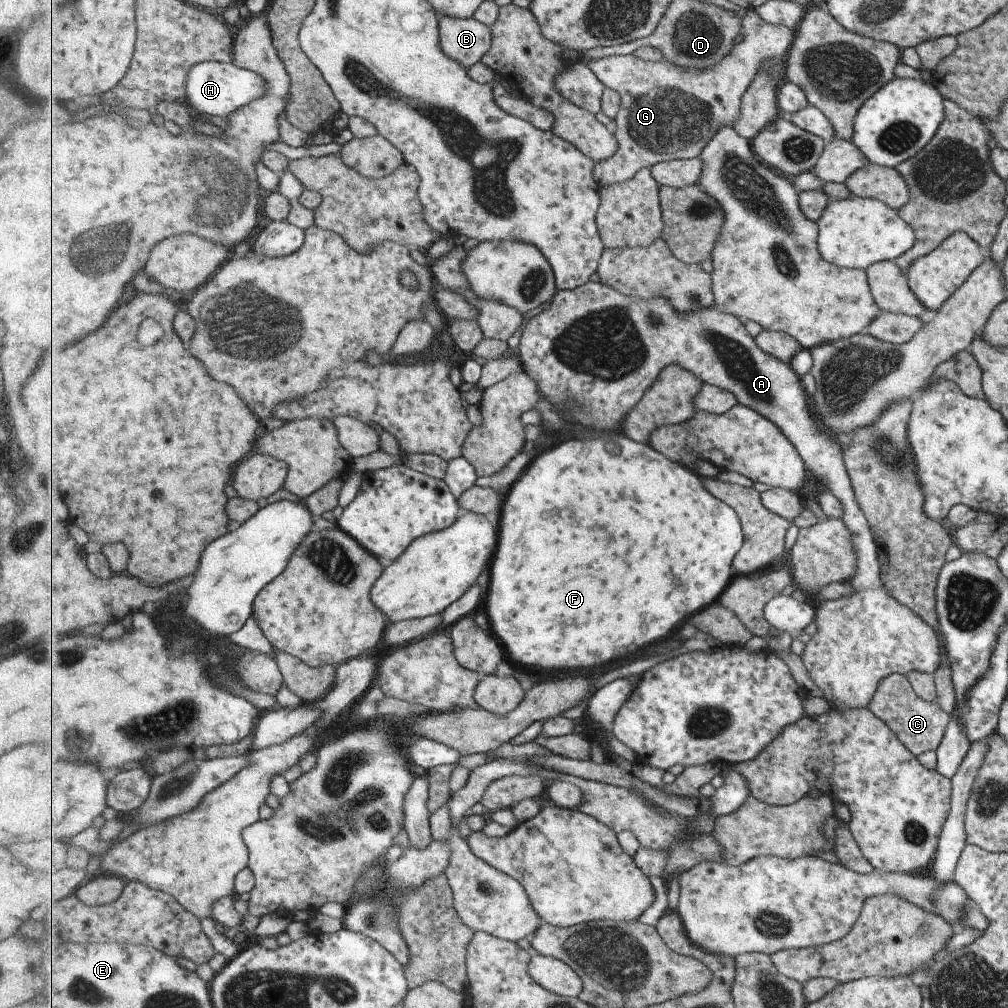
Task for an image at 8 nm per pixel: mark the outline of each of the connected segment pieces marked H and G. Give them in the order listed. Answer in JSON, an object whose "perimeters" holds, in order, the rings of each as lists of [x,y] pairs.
{"perimeters":[[[[205,61],[195,65],[189,73],[187,100],[198,112],[229,119],[239,109],[265,97],[268,89],[269,81],[258,72],[237,66],[233,62]]],[[[748,9],[742,26],[742,41],[736,44],[725,60],[708,69],[686,69],[669,59],[646,61],[635,55],[613,55],[587,63],[603,84],[619,92],[622,98],[614,132],[620,144],[618,151],[611,158],[594,166],[596,181],[601,187],[631,180],[641,169],[650,168],[657,163],[673,159],[696,159],[722,127],[735,126],[742,115],[744,94],[748,92],[762,64],[774,57],[787,56],[796,37],[795,29],[768,23],[756,9]]]]}

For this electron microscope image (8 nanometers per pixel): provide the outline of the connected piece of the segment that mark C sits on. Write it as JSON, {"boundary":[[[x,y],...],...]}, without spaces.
{"boundary":[[[891,673],[878,680],[867,707],[874,715],[879,715],[890,729],[895,729],[899,742],[913,756],[927,750],[935,750],[950,719],[949,715],[933,702],[928,703],[919,699],[901,673]]]}

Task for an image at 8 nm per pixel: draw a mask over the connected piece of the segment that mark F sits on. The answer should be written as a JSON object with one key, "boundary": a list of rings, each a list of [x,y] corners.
{"boundary":[[[621,428],[599,433],[595,440],[569,440],[547,452],[543,451],[531,466],[528,463],[522,474],[511,484],[504,496],[499,517],[499,549],[489,568],[489,572],[493,574],[487,612],[507,660],[512,659],[520,669],[524,666],[535,668],[534,672],[538,674],[543,671],[569,674],[571,670],[599,668],[609,662],[627,658],[641,648],[661,642],[685,620],[689,622],[689,616],[719,602],[720,596],[732,584],[735,574],[738,574],[733,570],[733,560],[736,560],[744,545],[744,527],[740,515],[732,506],[721,502],[719,497],[709,494],[703,477],[683,463],[655,450],[649,443],[635,442]]]}

